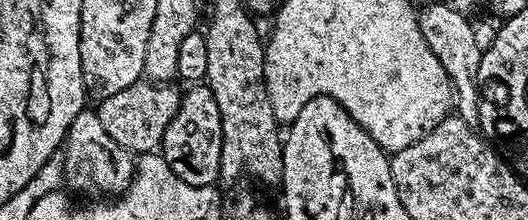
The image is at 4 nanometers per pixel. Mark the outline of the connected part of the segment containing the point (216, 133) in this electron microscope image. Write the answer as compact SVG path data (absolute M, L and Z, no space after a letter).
M194 82L187 88L190 89L181 93L176 114L168 122L168 130L164 130L160 154L168 162L176 178L184 178L188 186L208 186L219 179L222 170L220 166L222 157L220 106L216 106L216 98L209 84Z

